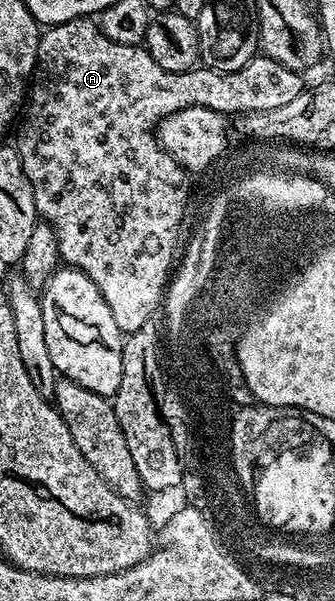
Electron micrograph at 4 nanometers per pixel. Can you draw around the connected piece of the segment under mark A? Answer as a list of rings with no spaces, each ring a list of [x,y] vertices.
[[[83,17],[81,19],[73,19],[72,21],[64,21],[63,23],[56,23],[47,26],[45,30],[41,32],[40,38],[38,40],[38,60],[34,62],[34,73],[32,78],[28,83],[28,90],[24,96],[24,106],[20,111],[20,118],[16,123],[16,131],[18,127],[18,140],[16,140],[16,146],[18,152],[20,153],[20,162],[24,164],[24,173],[28,173],[28,181],[32,185],[32,193],[36,197],[36,209],[40,216],[41,222],[52,225],[52,229],[56,233],[56,241],[58,242],[58,248],[60,249],[60,260],[65,266],[75,267],[77,271],[84,272],[85,275],[96,285],[96,289],[100,289],[100,293],[104,297],[104,301],[108,301],[108,309],[112,309],[112,317],[116,321],[116,325],[122,332],[129,333],[131,331],[136,331],[140,329],[140,325],[143,324],[143,320],[147,320],[151,316],[151,312],[154,308],[154,303],[157,303],[158,293],[162,287],[162,281],[165,279],[165,273],[167,267],[170,266],[171,256],[174,256],[174,251],[176,248],[177,239],[181,235],[181,210],[180,210],[180,193],[182,190],[180,186],[182,184],[182,175],[178,171],[177,162],[171,157],[167,151],[163,151],[156,134],[156,128],[159,123],[165,121],[172,113],[176,113],[182,109],[188,109],[189,107],[207,107],[213,111],[220,111],[223,113],[243,113],[248,111],[256,110],[268,110],[268,109],[280,109],[282,105],[288,104],[288,101],[292,101],[300,92],[304,90],[304,83],[302,83],[303,76],[297,71],[288,69],[284,65],[280,65],[274,59],[270,59],[269,56],[263,55],[261,53],[254,56],[253,59],[248,60],[246,64],[240,69],[235,71],[220,71],[217,69],[211,69],[209,71],[205,65],[199,65],[194,68],[193,71],[169,71],[168,69],[160,69],[160,65],[156,65],[156,61],[152,61],[152,57],[146,52],[145,46],[139,45],[133,47],[132,45],[120,45],[120,41],[112,41],[112,37],[106,37],[104,33],[98,28],[97,22],[93,18]]]

